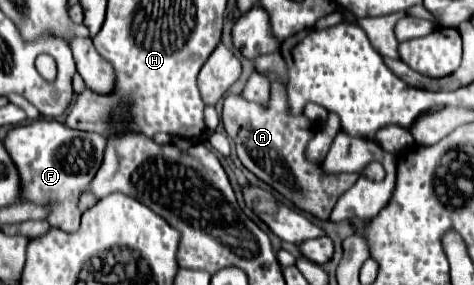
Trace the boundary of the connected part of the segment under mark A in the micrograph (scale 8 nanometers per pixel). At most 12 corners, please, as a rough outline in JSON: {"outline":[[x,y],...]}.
{"outline":[[241,95],[221,119],[241,163],[299,209],[327,219],[359,177],[305,159],[315,125]]}

